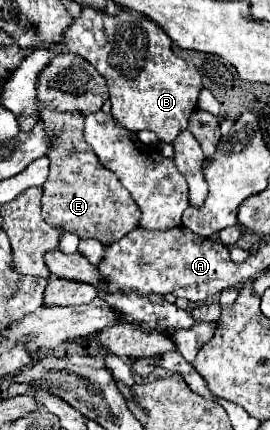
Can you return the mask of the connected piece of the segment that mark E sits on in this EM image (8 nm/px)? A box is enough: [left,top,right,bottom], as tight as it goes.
[42,111,138,245]

